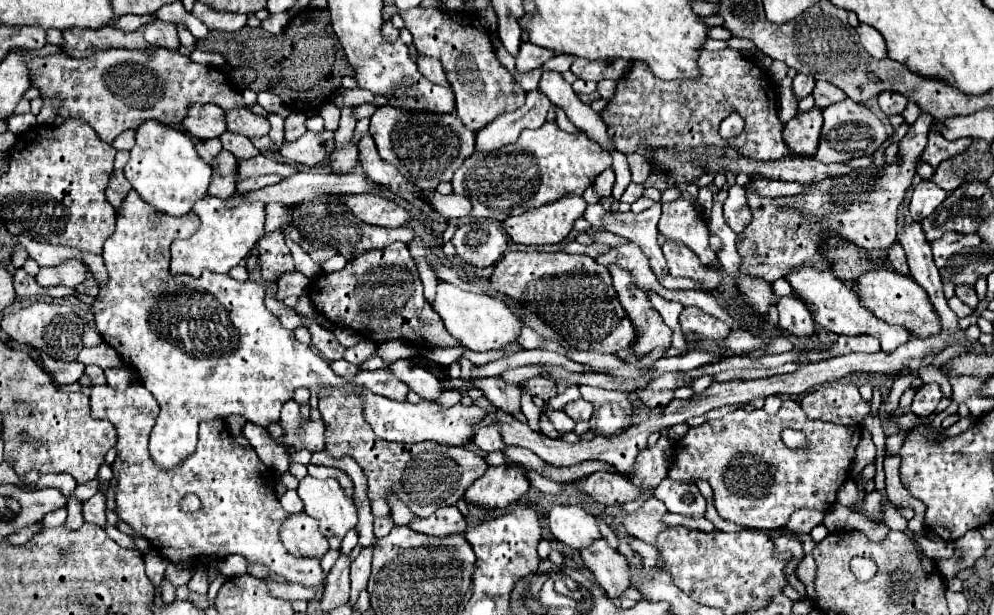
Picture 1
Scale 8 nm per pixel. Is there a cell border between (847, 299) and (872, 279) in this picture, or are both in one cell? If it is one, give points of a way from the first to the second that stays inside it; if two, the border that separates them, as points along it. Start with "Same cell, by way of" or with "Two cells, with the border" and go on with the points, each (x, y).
Two cells, with the border (847, 282), (857, 293), (860, 305), (864, 309), (869, 310), (877, 318), (889, 324), (904, 326), (907, 330), (910, 330), (912, 337)

